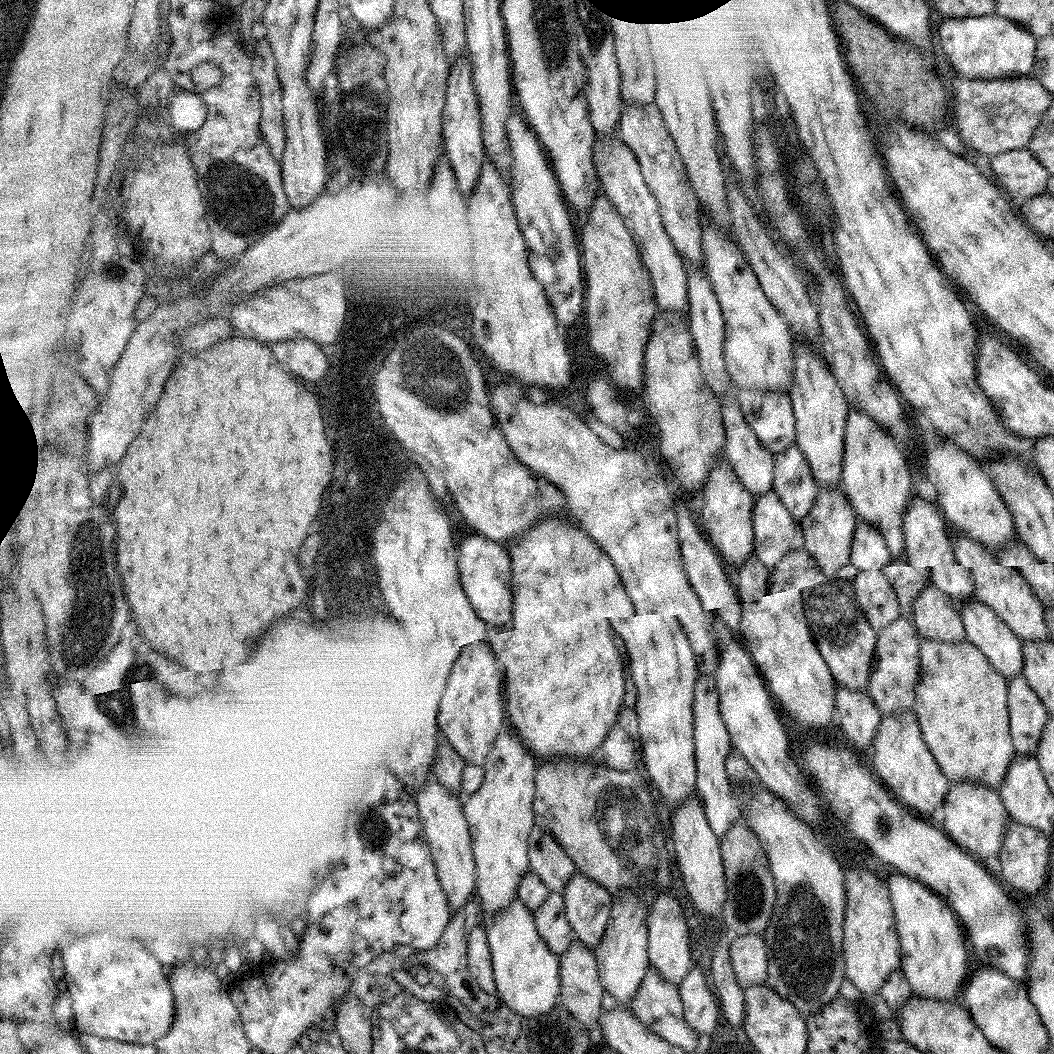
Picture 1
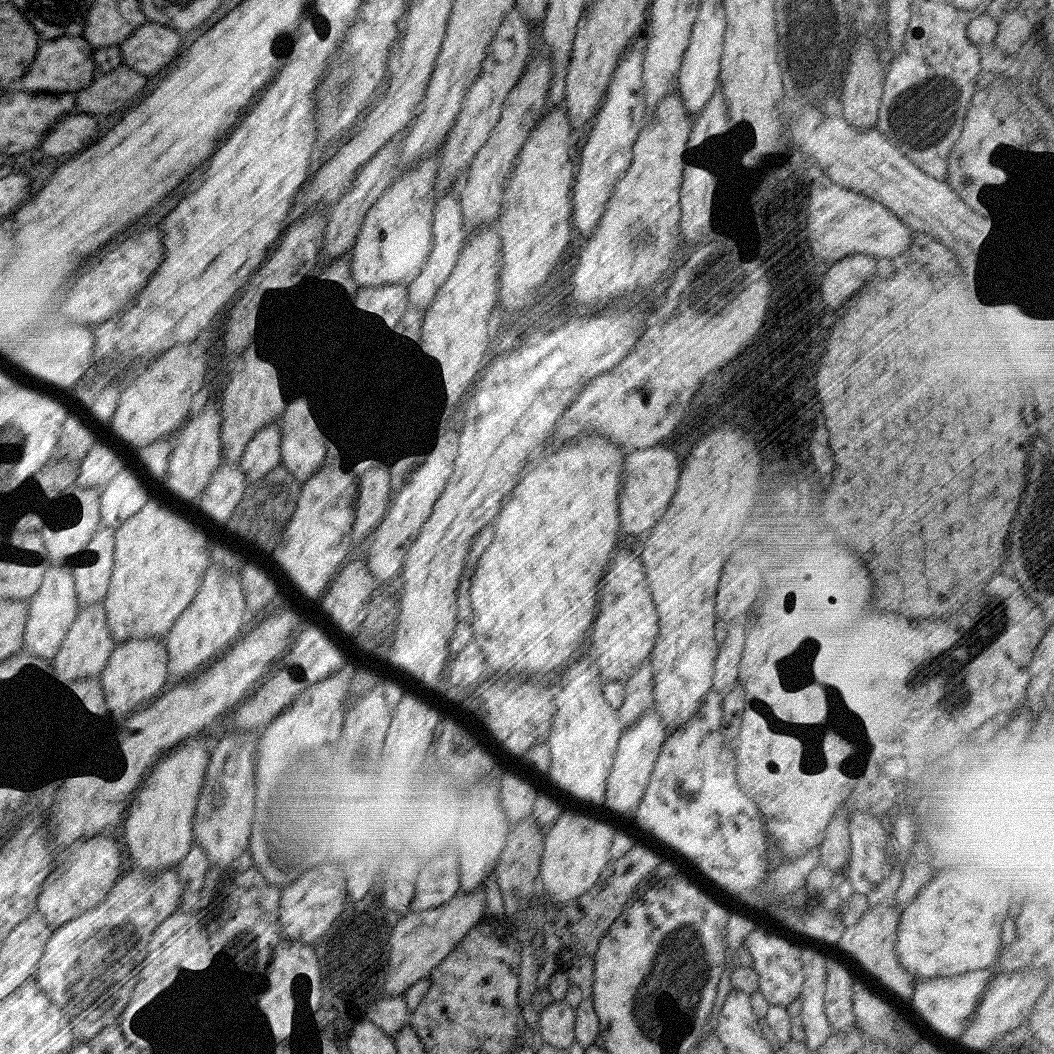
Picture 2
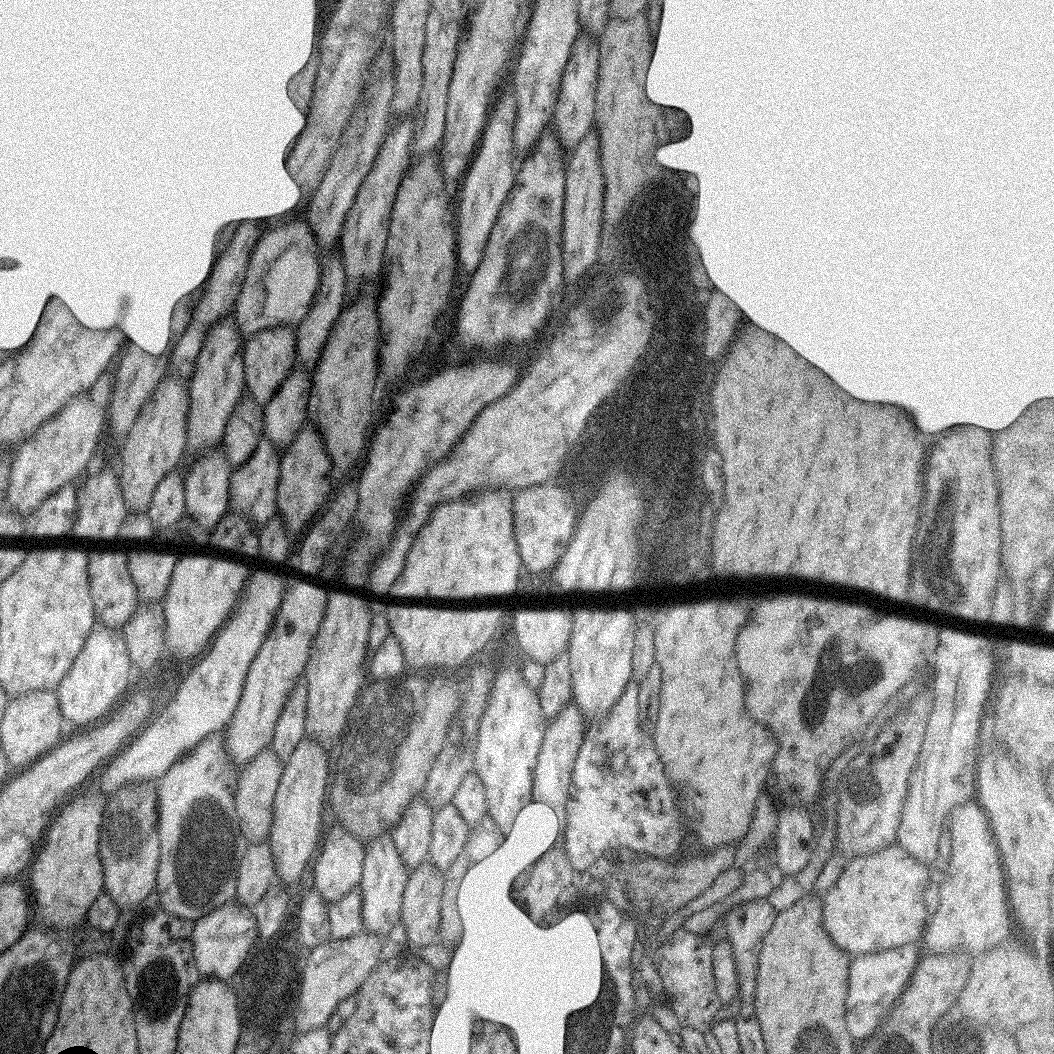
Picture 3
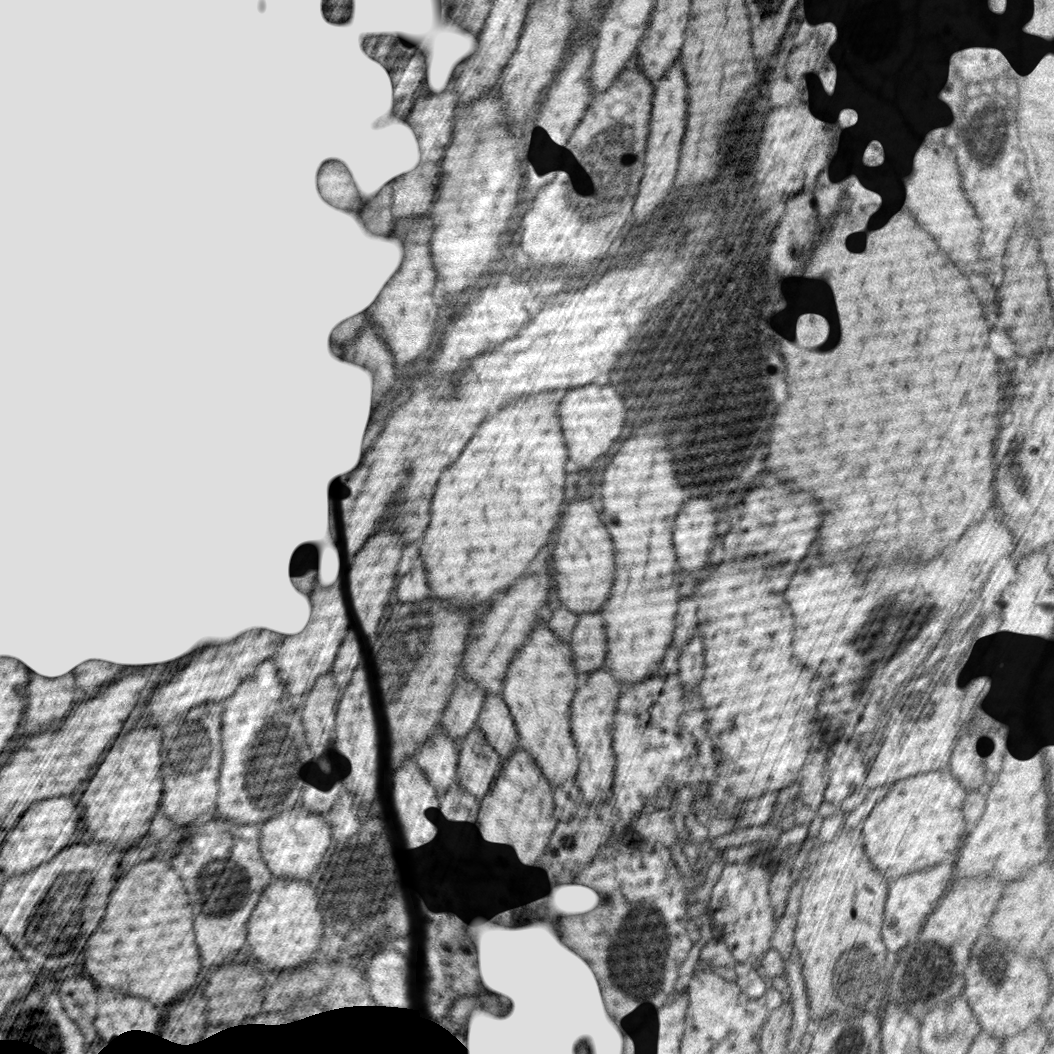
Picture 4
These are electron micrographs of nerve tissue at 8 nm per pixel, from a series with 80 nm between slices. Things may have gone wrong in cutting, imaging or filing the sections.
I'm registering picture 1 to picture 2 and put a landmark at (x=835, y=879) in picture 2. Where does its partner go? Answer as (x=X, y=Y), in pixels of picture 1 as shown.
(x=247, y=954)

